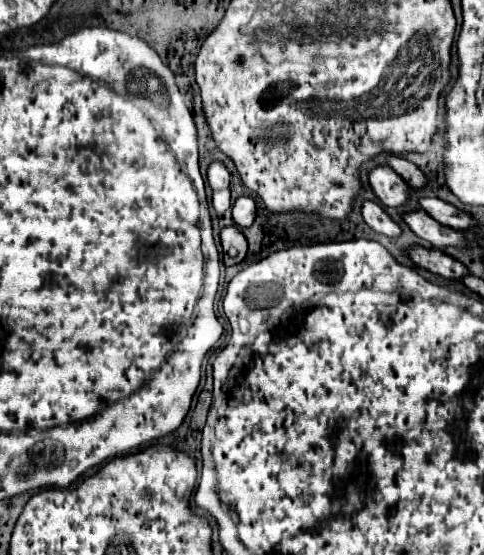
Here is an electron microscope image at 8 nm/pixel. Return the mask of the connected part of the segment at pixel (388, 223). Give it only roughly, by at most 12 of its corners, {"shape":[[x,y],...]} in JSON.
{"shape":[[375,202],[363,204],[363,220],[379,234],[401,236],[401,226]]}

